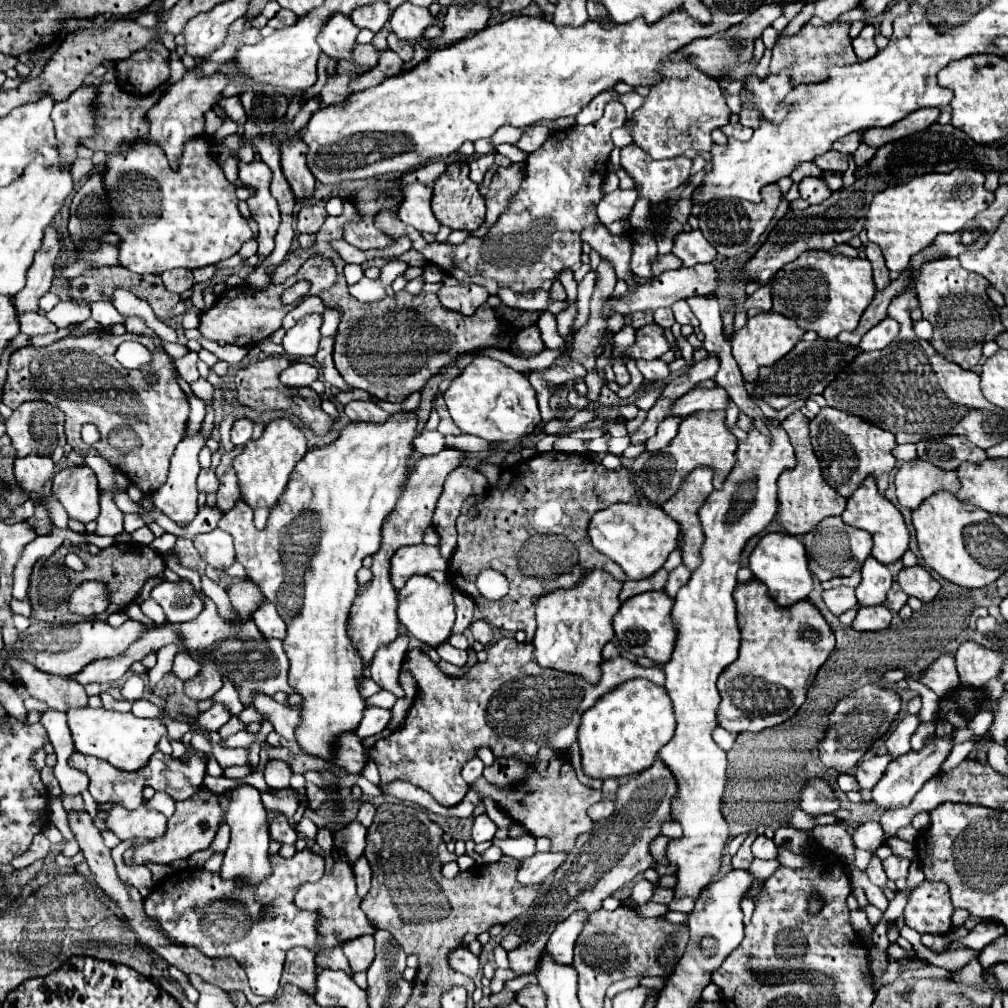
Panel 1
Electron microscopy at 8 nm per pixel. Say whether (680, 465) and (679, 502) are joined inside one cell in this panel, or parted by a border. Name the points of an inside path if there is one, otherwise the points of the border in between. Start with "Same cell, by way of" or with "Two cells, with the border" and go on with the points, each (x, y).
Two cells, with the border (661, 506), (680, 489), (684, 479), (696, 467), (708, 466), (714, 470), (713, 486), (715, 490)

